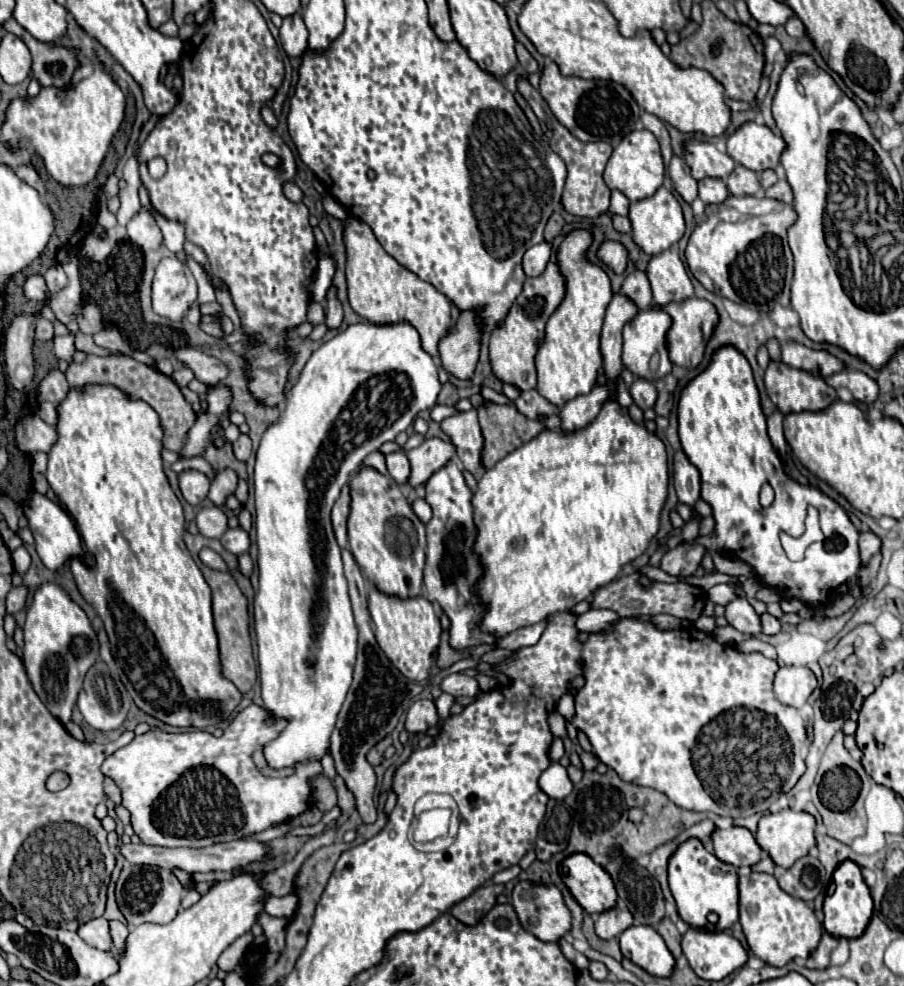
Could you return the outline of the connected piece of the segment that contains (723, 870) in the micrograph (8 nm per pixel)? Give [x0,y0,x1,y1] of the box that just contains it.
[668,838,738,930]

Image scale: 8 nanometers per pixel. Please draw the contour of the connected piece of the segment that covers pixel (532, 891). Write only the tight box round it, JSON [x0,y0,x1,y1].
[512,880,572,942]

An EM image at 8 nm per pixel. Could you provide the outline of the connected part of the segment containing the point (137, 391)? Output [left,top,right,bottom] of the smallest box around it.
[66,354,196,448]

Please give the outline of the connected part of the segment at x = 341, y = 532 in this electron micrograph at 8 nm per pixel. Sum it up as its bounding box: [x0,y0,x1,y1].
[332,486,350,548]

